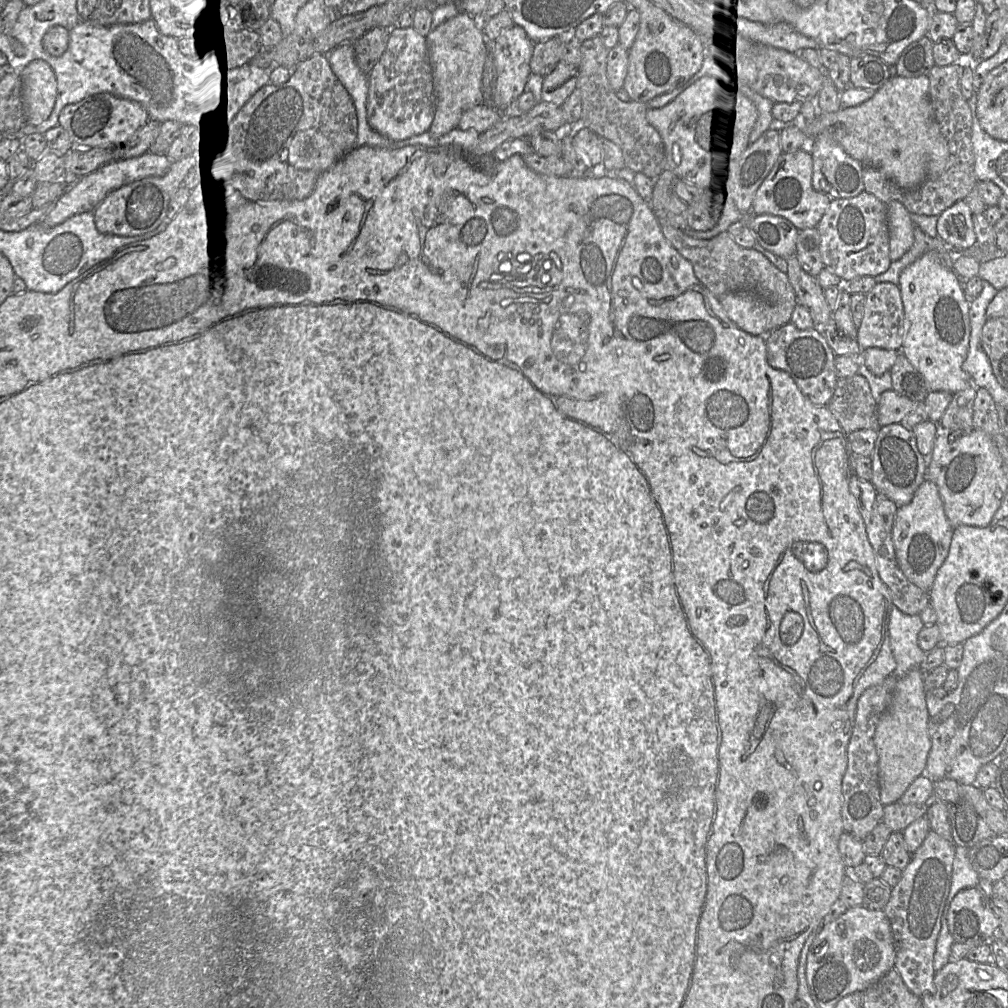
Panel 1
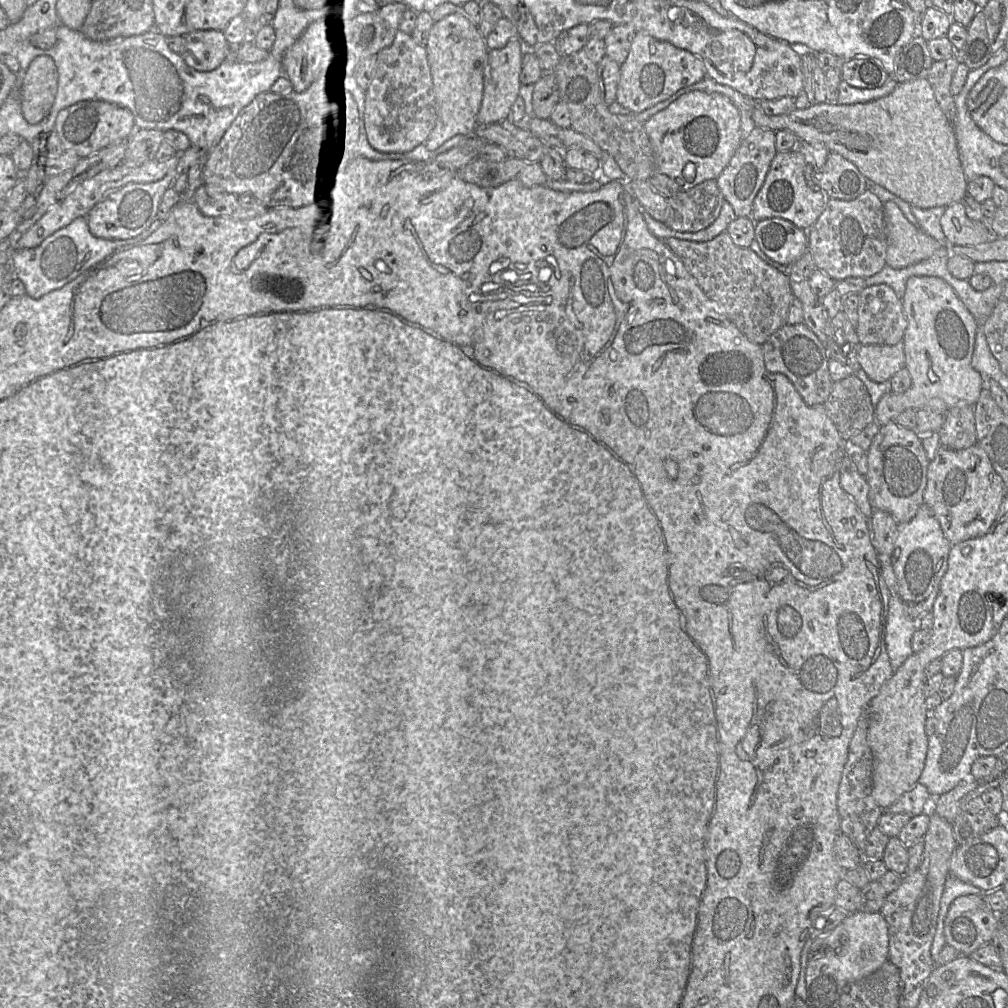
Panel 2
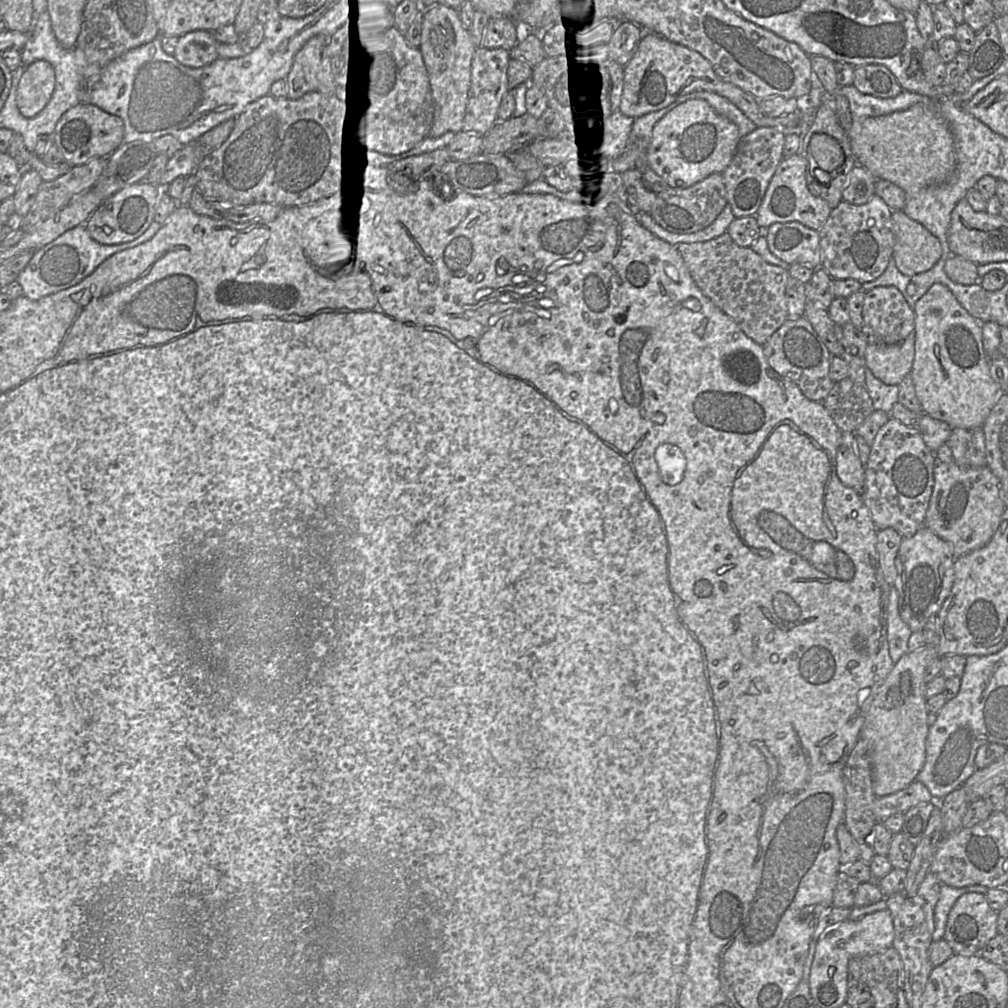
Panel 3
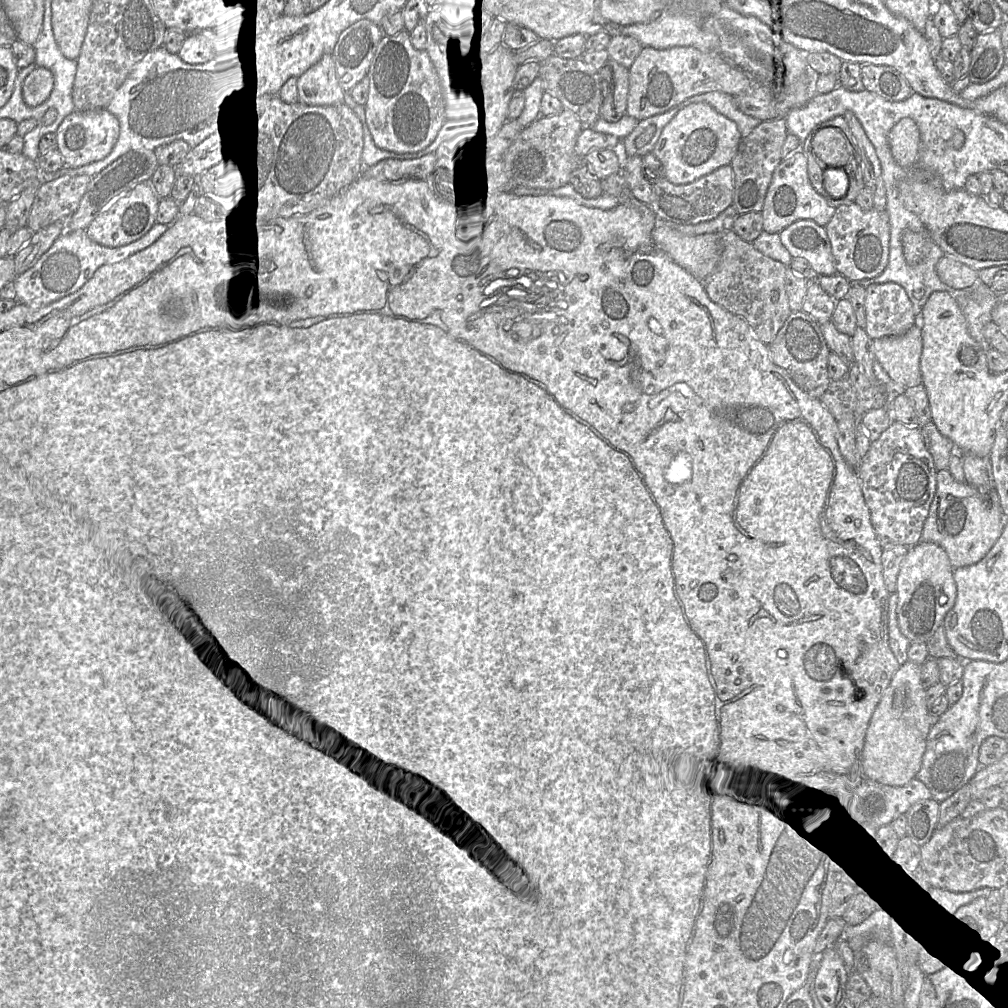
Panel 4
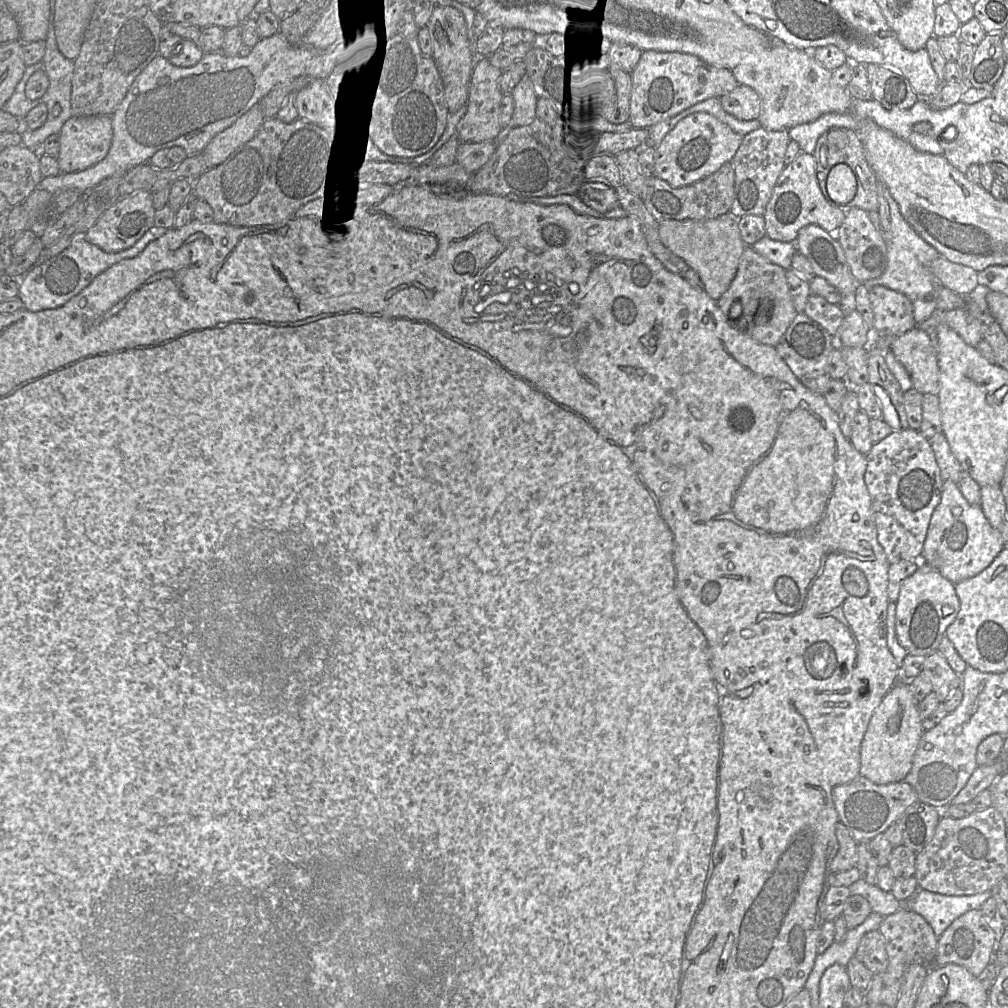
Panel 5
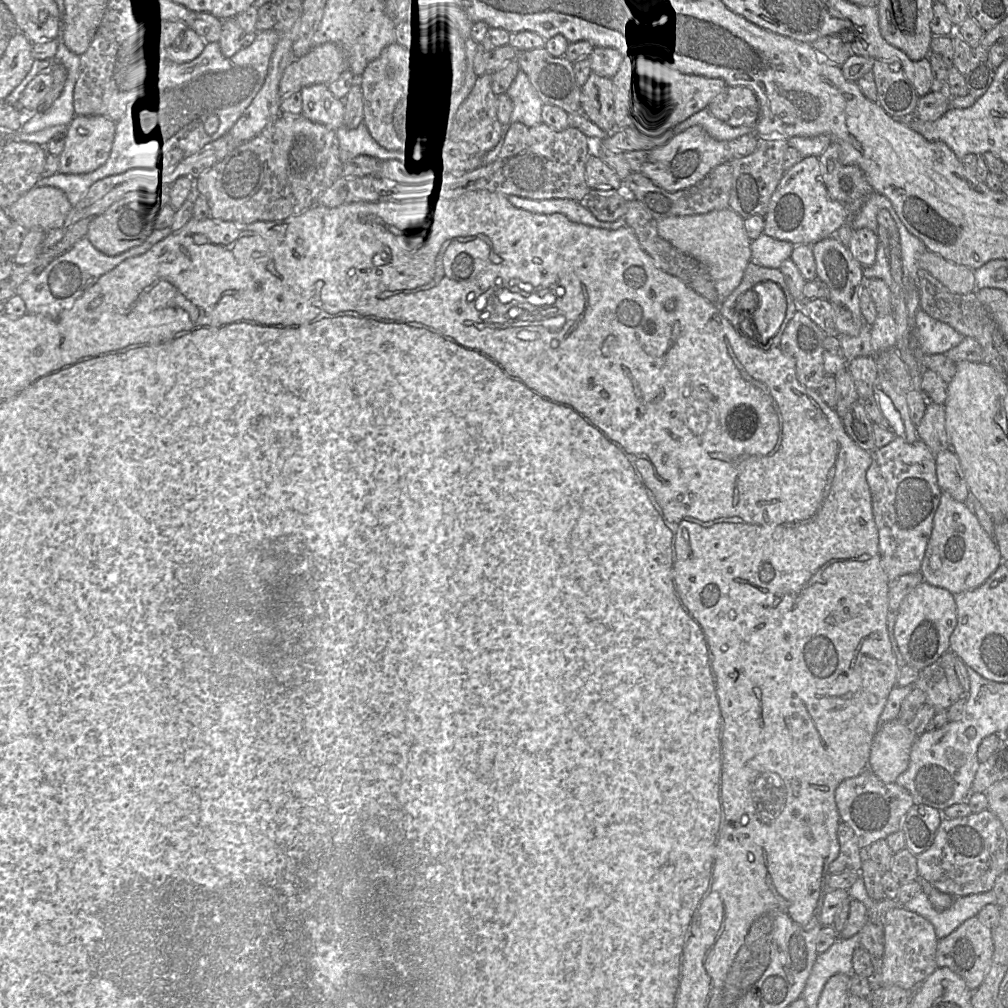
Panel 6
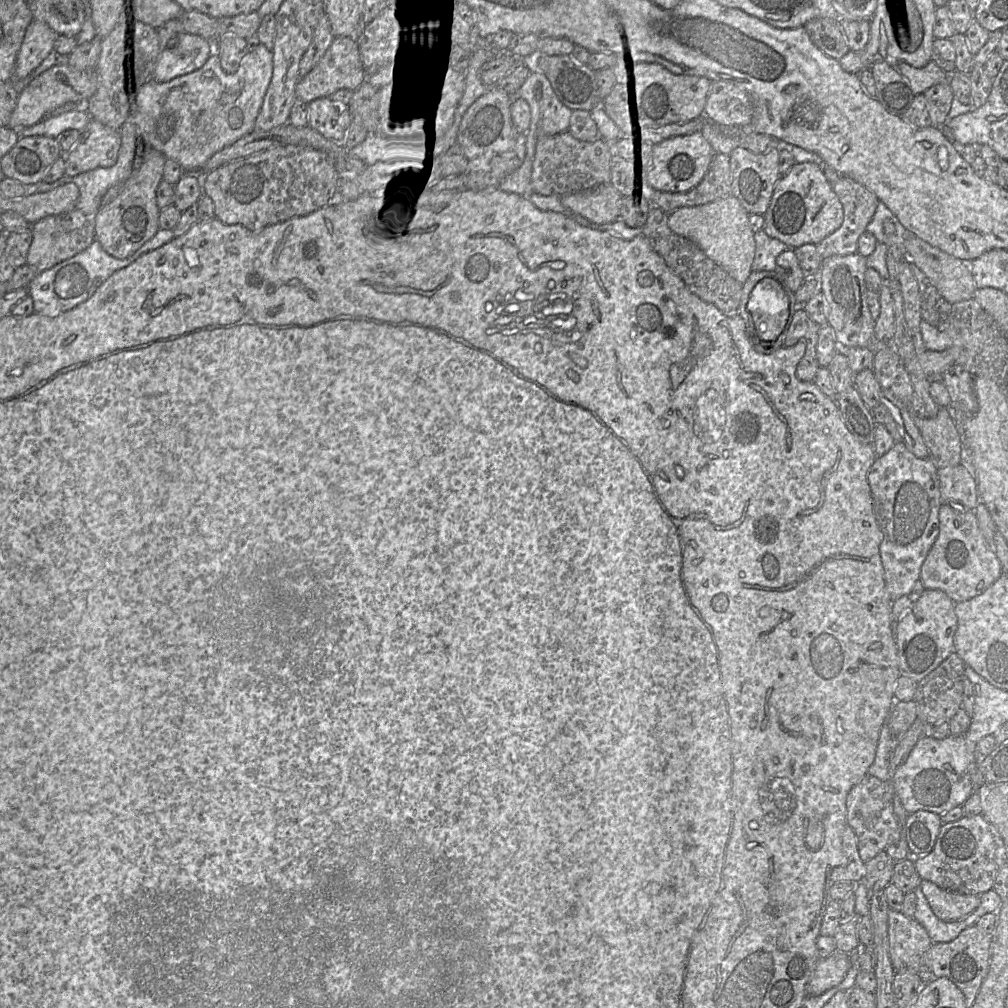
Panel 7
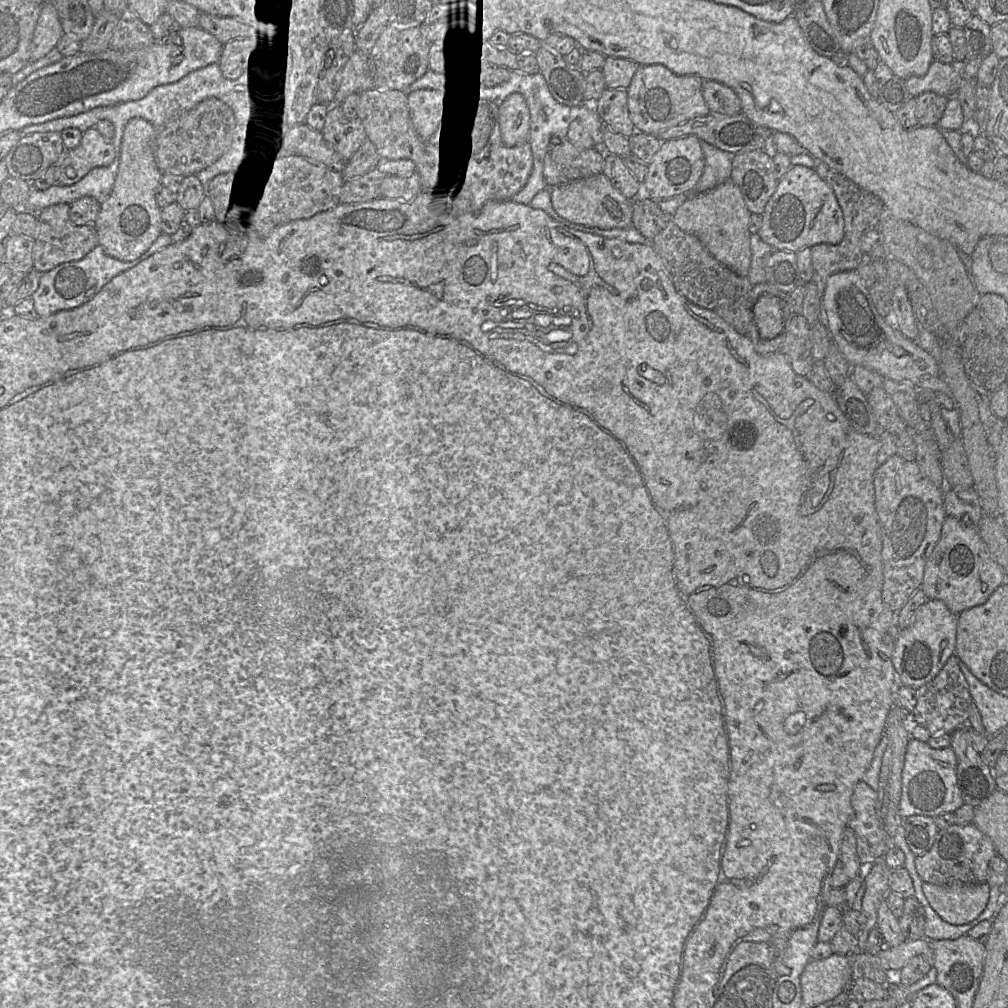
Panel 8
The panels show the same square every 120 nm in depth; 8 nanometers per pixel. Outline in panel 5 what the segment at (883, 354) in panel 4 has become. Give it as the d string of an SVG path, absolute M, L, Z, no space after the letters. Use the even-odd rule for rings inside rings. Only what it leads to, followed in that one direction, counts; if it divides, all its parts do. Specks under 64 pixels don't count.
M919 327L890 337L889 348L909 373L913 388L922 394L938 395L939 368L933 336Z

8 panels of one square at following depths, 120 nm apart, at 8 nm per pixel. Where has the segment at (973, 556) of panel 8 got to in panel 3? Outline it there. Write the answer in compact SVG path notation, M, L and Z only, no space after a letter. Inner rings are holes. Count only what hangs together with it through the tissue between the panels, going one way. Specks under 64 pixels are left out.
M937 462L933 475L933 492L925 519L927 528L951 544L955 558L986 546L1006 509L998 478L988 466L965 468L955 462Z

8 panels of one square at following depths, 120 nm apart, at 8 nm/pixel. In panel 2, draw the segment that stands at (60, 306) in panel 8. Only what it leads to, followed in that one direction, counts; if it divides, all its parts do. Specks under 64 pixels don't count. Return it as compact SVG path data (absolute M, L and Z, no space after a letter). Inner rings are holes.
M79 217L46 238L39 246L11 251L10 264L15 278L24 284L25 293L32 298L40 298L53 290L62 288L113 253L130 248L126 246L134 246L142 242L157 230L161 223L155 219L147 229L136 237L125 240L109 240L93 236L89 230L87 217Z

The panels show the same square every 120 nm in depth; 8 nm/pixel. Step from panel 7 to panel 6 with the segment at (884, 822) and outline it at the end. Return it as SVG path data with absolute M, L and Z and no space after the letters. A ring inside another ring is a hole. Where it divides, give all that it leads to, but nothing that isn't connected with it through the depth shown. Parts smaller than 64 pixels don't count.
M871 771L843 780L835 790L835 803L841 821L853 830L861 850L901 830L901 824L914 801L910 792L894 783L884 783Z

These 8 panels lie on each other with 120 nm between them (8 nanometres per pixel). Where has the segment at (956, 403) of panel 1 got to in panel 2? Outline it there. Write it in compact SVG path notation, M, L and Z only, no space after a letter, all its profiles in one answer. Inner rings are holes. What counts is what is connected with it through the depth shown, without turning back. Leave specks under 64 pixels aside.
M974 406L950 408L939 434L941 445L945 448L963 450L976 445Z

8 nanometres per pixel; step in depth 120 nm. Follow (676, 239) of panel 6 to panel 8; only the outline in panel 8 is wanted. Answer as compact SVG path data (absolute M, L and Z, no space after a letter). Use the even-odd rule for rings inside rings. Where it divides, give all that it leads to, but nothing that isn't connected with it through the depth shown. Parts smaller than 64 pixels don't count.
M727 179L707 192L689 195L671 219L681 230L696 235L720 263L738 276L746 277L752 257L751 233L748 229L750 217L751 212L740 188L731 179Z

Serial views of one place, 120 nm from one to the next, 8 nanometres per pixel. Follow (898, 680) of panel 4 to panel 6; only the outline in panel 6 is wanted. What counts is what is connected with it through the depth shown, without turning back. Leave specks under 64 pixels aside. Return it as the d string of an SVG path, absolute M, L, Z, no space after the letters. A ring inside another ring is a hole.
M899 719L889 721L879 726L870 748L868 769L884 783L894 783L909 765L910 751L917 739L908 723Z

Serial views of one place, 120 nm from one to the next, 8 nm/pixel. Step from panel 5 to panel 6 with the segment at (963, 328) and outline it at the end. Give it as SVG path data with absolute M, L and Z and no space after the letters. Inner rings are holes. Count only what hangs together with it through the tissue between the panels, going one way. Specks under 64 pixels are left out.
M922 309L914 319L913 334L916 356L945 354L957 346L965 337L948 324L929 316Z

